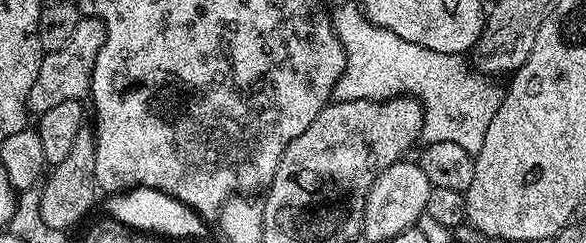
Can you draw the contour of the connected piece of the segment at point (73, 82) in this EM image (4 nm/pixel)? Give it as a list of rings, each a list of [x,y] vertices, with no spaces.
[[[83,16],[76,26],[68,46],[55,52],[45,53],[42,57],[40,74],[36,74],[36,82],[32,82],[28,108],[31,113],[41,114],[44,110],[52,110],[60,102],[82,100],[90,90],[90,75],[96,66],[96,54],[100,54],[100,46],[106,37],[106,24],[95,16]]]

